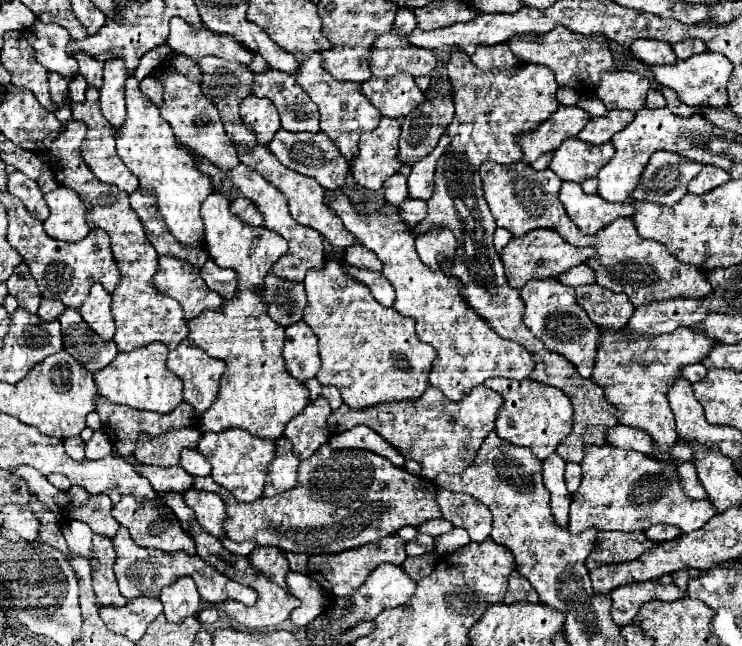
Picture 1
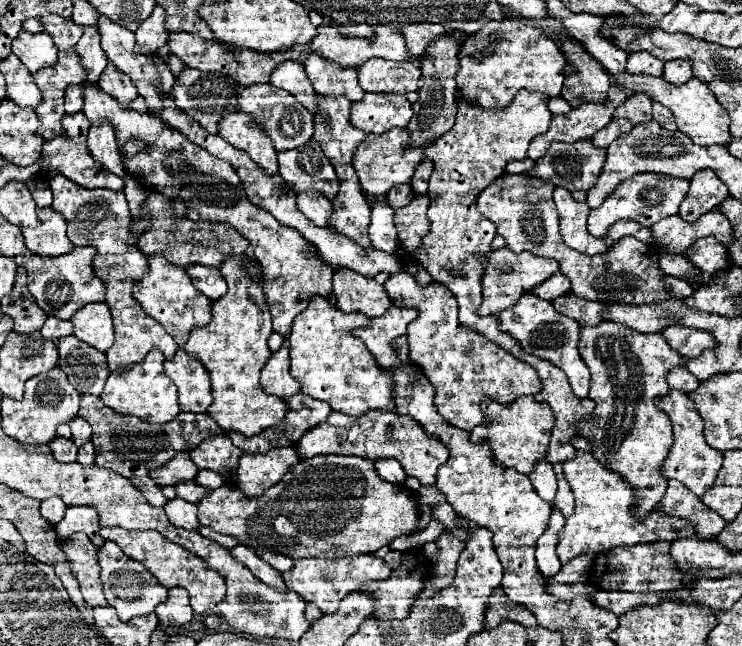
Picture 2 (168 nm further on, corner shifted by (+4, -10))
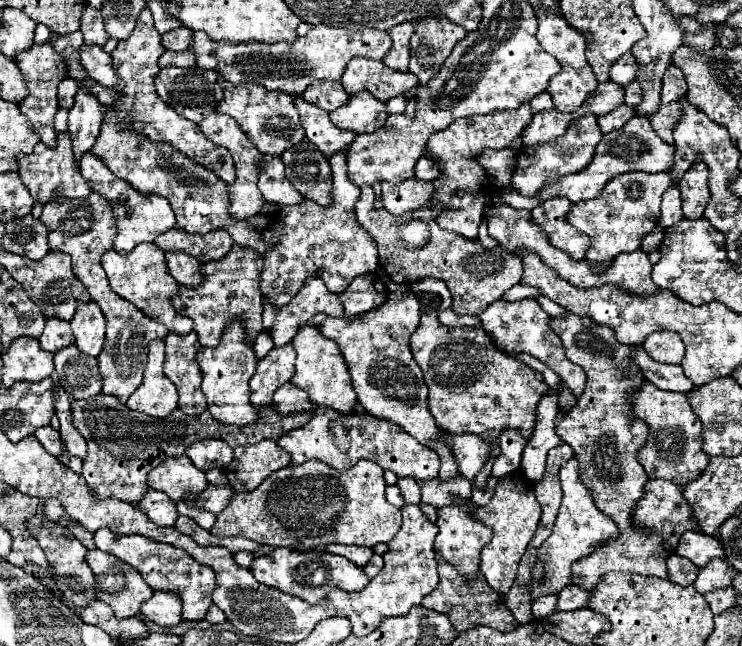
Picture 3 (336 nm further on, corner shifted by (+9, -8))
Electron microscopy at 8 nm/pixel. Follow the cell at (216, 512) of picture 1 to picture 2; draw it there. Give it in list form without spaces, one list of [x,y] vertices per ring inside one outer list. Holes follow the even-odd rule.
[[[174,498],[168,500],[164,506],[164,512],[168,516],[168,520],[176,526],[176,528],[184,528],[184,530],[196,530],[200,526],[198,522],[198,506],[196,504],[188,504],[182,498]]]

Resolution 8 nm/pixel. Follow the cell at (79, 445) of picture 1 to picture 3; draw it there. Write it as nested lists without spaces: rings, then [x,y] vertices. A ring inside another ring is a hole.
[[[43,426],[41,430],[37,430],[35,432],[35,438],[43,444],[43,448],[49,452],[49,454],[53,454],[55,458],[59,458],[59,454],[63,452],[63,444],[61,444],[61,436],[59,436],[59,432],[57,430],[53,430],[51,426]]]

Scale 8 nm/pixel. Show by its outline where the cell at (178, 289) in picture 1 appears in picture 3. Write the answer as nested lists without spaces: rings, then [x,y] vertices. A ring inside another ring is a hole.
[[[141,242],[139,246],[135,246],[133,252],[121,256],[115,250],[109,250],[107,254],[103,254],[103,270],[107,272],[107,278],[111,282],[111,288],[125,300],[129,300],[131,304],[135,304],[143,314],[147,314],[149,318],[165,324],[171,332],[175,334],[189,334],[193,330],[193,322],[187,316],[181,316],[173,306],[171,306],[171,298],[175,296],[175,290],[179,290],[181,284],[175,284],[175,278],[171,278],[169,270],[167,270],[167,260],[165,260],[165,252],[161,248],[157,248],[153,242]]]

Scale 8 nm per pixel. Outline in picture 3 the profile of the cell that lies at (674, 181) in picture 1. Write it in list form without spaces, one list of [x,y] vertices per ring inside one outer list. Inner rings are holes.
[[[627,172],[609,180],[605,190],[595,200],[585,200],[573,206],[567,220],[591,238],[591,246],[585,254],[589,262],[601,266],[611,264],[611,260],[621,252],[633,252],[639,248],[641,238],[657,226],[661,196],[667,188],[673,186],[669,174],[645,174],[645,172]]]

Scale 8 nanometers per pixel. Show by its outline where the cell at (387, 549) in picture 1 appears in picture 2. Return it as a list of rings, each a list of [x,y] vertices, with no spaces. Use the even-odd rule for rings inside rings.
[[[352,556],[352,558],[338,558],[338,560],[324,560],[324,558],[302,558],[302,560],[294,560],[294,568],[284,572],[284,584],[294,590],[296,594],[300,594],[306,602],[316,604],[322,614],[332,614],[336,612],[340,600],[354,592],[360,584],[372,582],[372,580],[386,580],[388,574],[392,570],[384,564],[382,558],[376,556]]]

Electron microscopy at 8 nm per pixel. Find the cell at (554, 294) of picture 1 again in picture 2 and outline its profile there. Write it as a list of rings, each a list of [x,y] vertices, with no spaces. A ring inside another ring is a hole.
[[[532,294],[520,296],[520,300],[512,308],[496,312],[496,318],[498,318],[500,330],[510,334],[522,346],[524,352],[536,354],[536,356],[552,362],[560,370],[564,370],[568,380],[570,380],[570,384],[572,384],[574,394],[582,396],[582,398],[588,396],[590,370],[582,362],[582,358],[578,354],[580,324],[576,324],[576,320],[568,320],[568,316],[556,314],[556,310],[552,308],[552,304],[548,300],[540,300],[538,296],[532,296]]]

